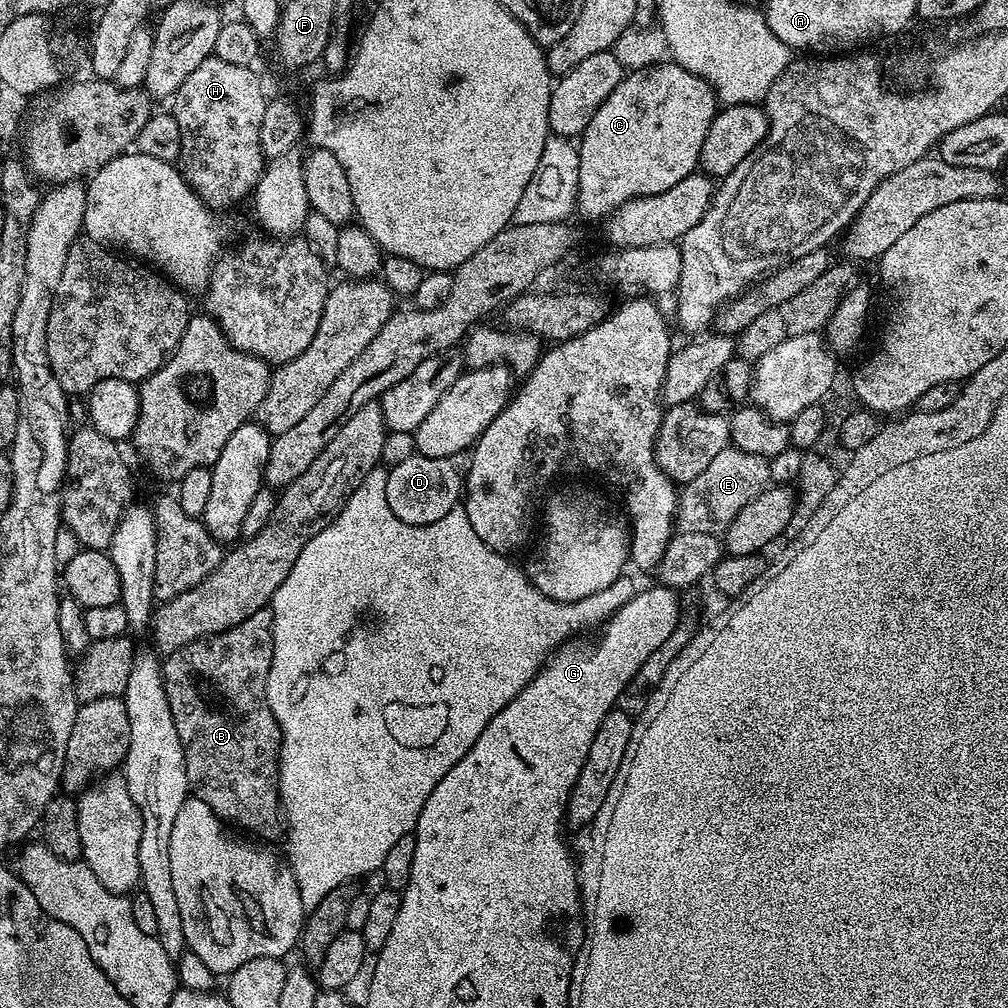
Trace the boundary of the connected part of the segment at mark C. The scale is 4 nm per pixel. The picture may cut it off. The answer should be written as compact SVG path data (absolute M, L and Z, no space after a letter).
M663 62L629 71L624 80L614 86L614 94L610 94L610 98L598 106L594 118L590 118L590 126L586 126L578 138L578 212L599 221L639 196L662 194L662 190L678 186L682 178L697 171L702 142L706 142L706 130L710 130L710 122L714 122L717 111L716 91L705 80L698 78L698 74L690 74L690 70L680 64Z

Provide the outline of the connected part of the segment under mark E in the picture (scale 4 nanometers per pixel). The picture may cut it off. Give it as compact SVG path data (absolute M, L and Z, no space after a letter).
M734 447L722 449L688 484L683 485L678 496L678 524L681 529L689 532L712 532L712 524L724 526L734 522L738 510L742 506L750 506L769 487L772 475L768 469L768 461L758 454L746 454L746 450L738 450Z

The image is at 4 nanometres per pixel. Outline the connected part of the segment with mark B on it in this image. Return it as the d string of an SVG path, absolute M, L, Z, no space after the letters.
M267 611L256 612L248 620L241 622L239 628L233 628L221 635L218 642L209 642L207 639L196 640L193 644L187 644L178 649L177 652L167 653L166 659L162 664L164 673L164 685L166 694L170 702L170 710L174 718L174 726L178 730L178 738L182 742L184 751L184 761L186 762L186 778L191 795L195 799L206 802L210 810L219 820L224 821L229 826L235 826L245 833L257 832L260 836L272 836L282 828L282 809L280 807L280 723L274 718L270 710L268 701L264 699L266 694L266 682L270 674L270 662L274 654L274 634L272 633L272 622Z

